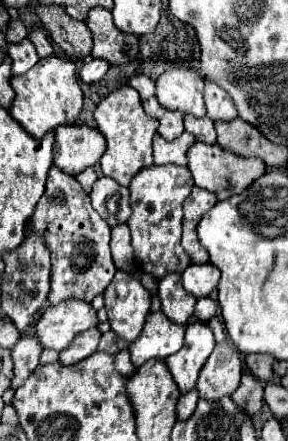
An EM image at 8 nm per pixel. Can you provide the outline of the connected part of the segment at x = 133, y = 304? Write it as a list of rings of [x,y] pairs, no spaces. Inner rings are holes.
[[[129,275],[118,281],[116,289],[115,281],[111,281],[103,297],[111,329],[129,343],[137,339],[151,307],[151,293],[139,279]]]

